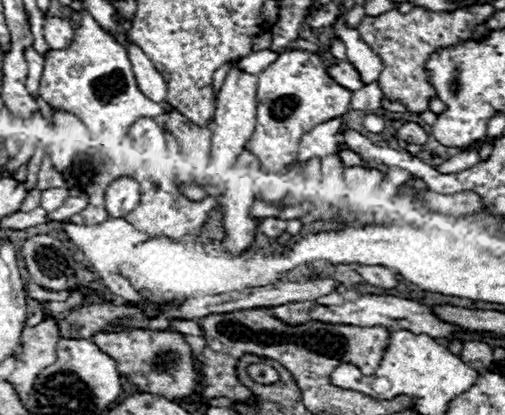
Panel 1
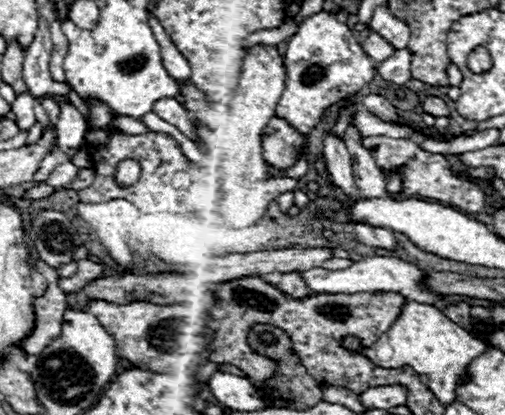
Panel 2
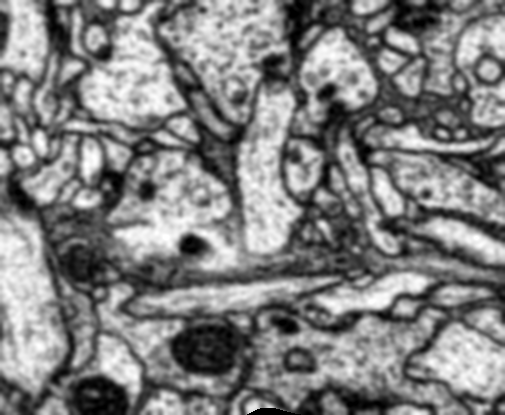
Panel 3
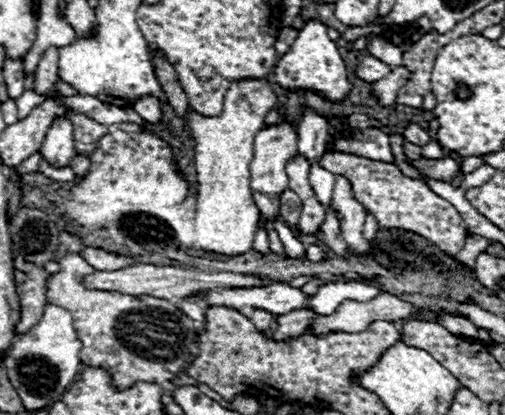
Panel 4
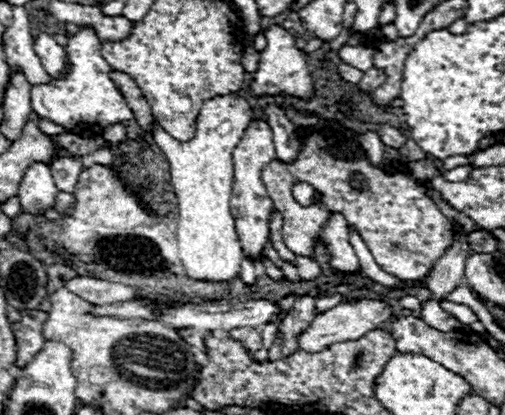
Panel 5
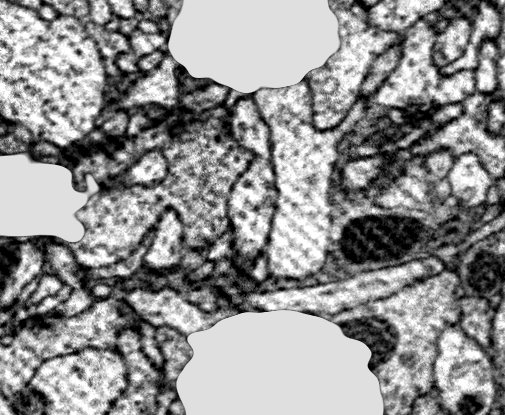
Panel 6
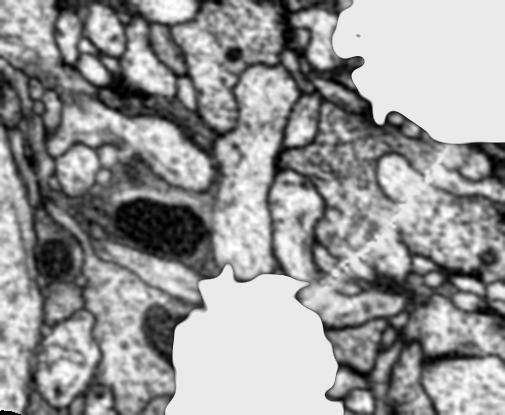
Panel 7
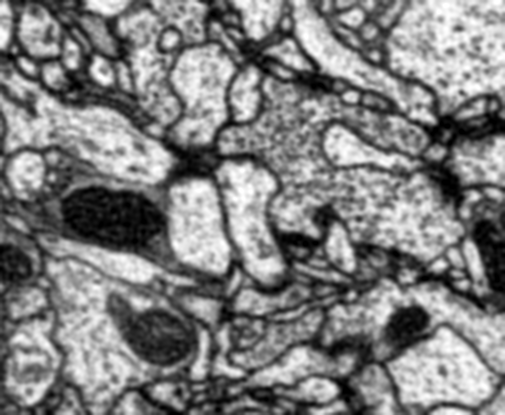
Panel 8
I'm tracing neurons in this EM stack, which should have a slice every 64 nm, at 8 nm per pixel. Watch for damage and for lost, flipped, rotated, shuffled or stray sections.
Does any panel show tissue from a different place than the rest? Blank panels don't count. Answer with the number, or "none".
none

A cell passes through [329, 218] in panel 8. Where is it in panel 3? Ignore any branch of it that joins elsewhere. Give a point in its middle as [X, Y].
[392, 200]

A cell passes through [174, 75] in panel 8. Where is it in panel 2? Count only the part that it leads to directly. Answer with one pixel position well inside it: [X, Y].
[248, 187]

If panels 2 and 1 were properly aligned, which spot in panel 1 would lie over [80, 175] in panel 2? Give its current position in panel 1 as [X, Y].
[75, 200]

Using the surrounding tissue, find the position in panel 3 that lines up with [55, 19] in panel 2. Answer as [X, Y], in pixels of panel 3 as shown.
[64, 43]

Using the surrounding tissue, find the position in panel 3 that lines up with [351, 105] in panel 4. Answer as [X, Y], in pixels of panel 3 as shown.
[379, 98]

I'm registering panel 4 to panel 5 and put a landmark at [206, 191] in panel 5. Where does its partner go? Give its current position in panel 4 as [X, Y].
[227, 170]

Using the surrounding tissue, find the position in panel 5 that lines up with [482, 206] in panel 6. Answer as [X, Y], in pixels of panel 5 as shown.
[25, 222]

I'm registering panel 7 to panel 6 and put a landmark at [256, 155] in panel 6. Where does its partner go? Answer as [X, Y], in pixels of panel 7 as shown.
[290, 154]

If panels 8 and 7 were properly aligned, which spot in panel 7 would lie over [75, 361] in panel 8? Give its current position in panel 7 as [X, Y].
[109, 365]

